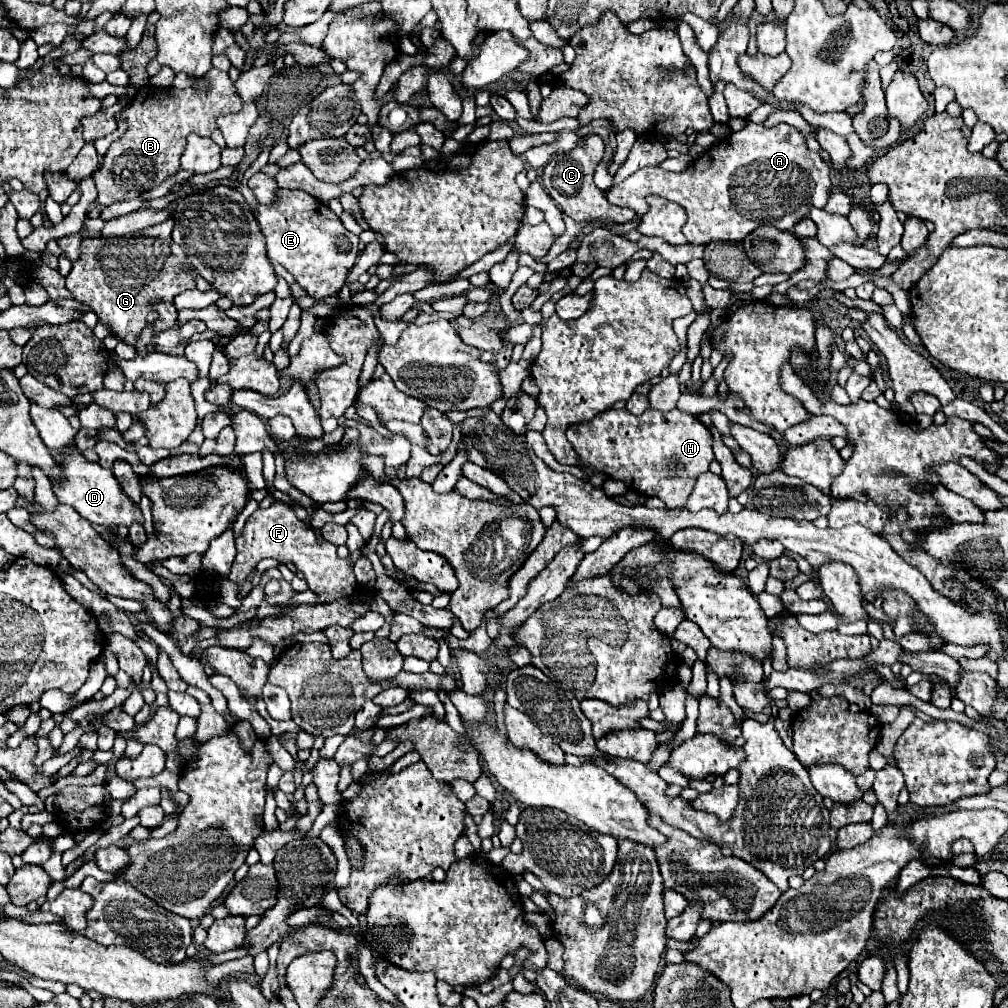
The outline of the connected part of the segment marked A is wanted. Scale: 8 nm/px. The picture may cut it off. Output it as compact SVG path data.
M781 122L777 126L767 128L765 124L747 124L739 132L731 132L727 138L713 144L701 158L697 158L683 172L665 172L659 166L641 168L621 184L615 184L607 192L607 200L621 208L631 208L637 216L643 214L645 196L657 194L671 202L677 202L687 212L687 226L683 226L683 234L689 244L707 244L707 242L741 242L749 232L757 226L771 224L781 230L791 230L797 220L809 216L809 210L825 208L831 196L831 168L821 160L817 152L809 152L803 134Z

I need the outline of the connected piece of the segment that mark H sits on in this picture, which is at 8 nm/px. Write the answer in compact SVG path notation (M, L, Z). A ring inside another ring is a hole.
M605 410L597 414L589 422L579 422L567 428L567 440L573 444L573 450L577 452L581 460L581 470L585 476L591 472L601 472L607 478L621 480L625 486L635 488L637 492L645 492L645 496L657 496L665 502L667 508L683 506L693 490L693 484L697 482L697 476L709 470L713 454L713 436L709 428L697 420L697 416L691 416L681 410L671 412L659 412L659 410L645 410L641 416L633 416L627 410Z

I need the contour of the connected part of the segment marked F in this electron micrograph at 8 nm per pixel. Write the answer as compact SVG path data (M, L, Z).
M275 502L265 510L255 510L251 518L245 522L245 528L241 536L237 538L237 558L233 562L233 570L229 574L229 580L241 584L239 596L245 596L253 586L247 580L247 574L251 568L259 564L263 558L275 558L279 562L293 562L299 572L303 572L309 590L317 592L319 602L333 602L343 596L357 594L357 580L353 574L353 568L349 560L341 560L337 556L337 548L327 540L317 540L313 528L305 526L289 506Z

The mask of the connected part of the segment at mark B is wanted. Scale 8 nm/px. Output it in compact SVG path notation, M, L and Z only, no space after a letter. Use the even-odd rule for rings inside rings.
M213 68L211 76L201 76L205 88L157 88L143 86L137 96L117 114L119 120L127 124L127 132L109 146L103 156L103 164L93 172L97 186L97 202L101 206L111 206L113 202L141 198L143 192L159 186L167 178L175 176L179 170L179 156L185 148L185 138L191 132L211 136L217 128L217 118L233 112L241 112L243 100L235 90L233 80L227 72Z

